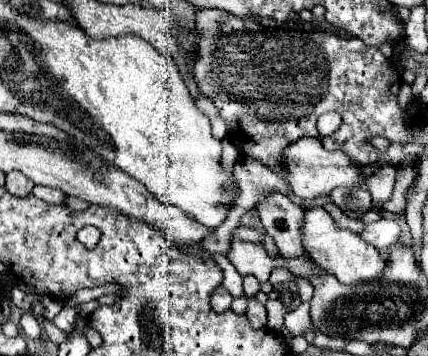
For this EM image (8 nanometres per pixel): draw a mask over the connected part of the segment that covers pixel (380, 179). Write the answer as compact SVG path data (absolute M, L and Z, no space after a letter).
M381 166L367 182L371 196L385 196L385 200L389 200L395 184L395 172L397 172L395 166Z

